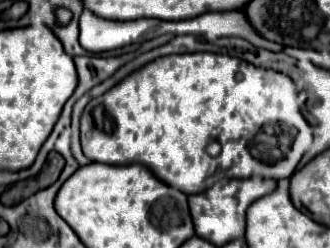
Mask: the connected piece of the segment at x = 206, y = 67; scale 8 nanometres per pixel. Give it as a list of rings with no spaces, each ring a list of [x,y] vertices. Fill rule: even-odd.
[[[189,53],[189,55],[167,55],[167,57],[159,57],[151,63],[147,63],[145,67],[133,71],[129,77],[125,77],[121,83],[117,83],[113,89],[109,89],[105,95],[93,99],[83,115],[81,115],[81,145],[83,145],[83,153],[97,163],[109,163],[109,165],[127,165],[127,163],[141,163],[145,167],[149,167],[163,183],[177,187],[179,191],[193,195],[193,193],[203,193],[205,189],[209,189],[213,183],[221,181],[221,179],[243,179],[243,177],[267,177],[267,179],[283,179],[283,177],[291,177],[295,173],[295,167],[299,165],[303,153],[309,149],[311,145],[311,127],[305,121],[305,117],[299,111],[297,105],[297,95],[295,95],[295,83],[289,75],[273,71],[273,69],[261,69],[255,67],[247,61],[241,61],[237,57],[231,55],[221,55],[221,53]],[[209,141],[217,141],[221,145],[221,153],[217,157],[209,157],[205,153],[205,145]]]

